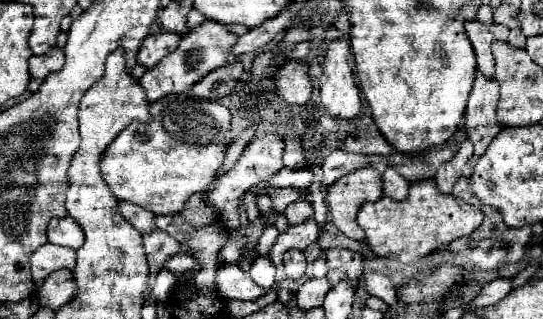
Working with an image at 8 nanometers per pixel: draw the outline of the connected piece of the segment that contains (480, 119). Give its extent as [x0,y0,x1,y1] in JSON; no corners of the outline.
[466,75,504,157]

